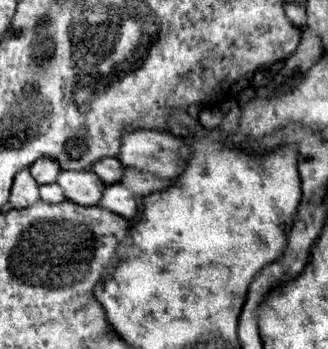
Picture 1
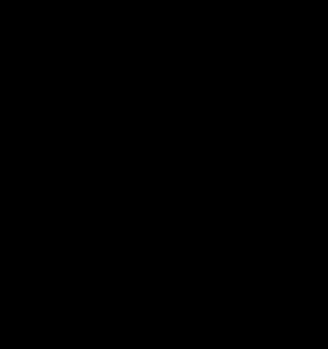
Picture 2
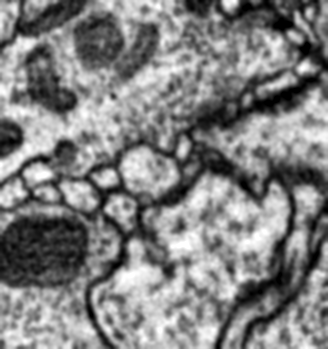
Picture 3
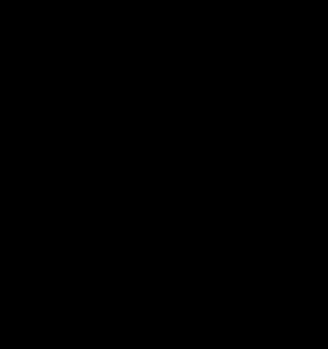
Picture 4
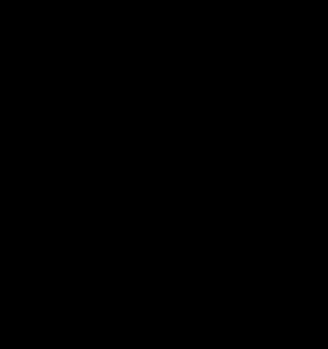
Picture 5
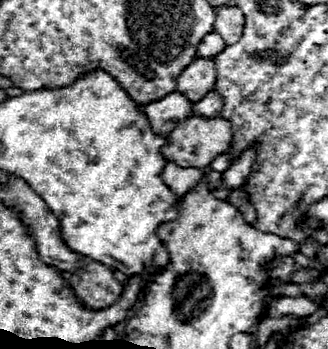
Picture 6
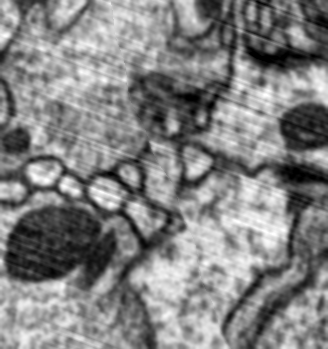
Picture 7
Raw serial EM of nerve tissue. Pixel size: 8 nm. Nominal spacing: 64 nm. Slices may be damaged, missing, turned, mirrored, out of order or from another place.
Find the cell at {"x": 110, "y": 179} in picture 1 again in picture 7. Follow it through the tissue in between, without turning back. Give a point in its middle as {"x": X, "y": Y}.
{"x": 131, "y": 174}

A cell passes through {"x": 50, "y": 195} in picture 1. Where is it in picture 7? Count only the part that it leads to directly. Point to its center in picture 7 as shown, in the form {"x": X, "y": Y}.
{"x": 71, "y": 187}

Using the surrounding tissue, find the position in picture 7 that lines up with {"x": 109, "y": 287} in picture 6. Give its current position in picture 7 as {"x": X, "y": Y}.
{"x": 317, "y": 208}

